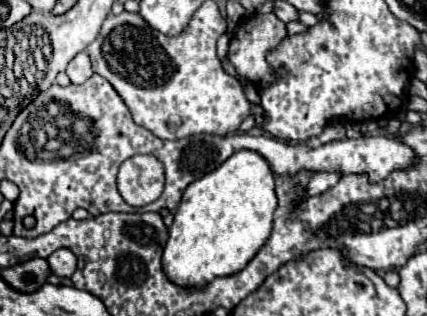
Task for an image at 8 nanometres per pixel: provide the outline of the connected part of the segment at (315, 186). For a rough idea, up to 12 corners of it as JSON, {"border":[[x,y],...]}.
{"border":[[314,174],[306,186],[308,196],[318,196],[332,188],[340,174]]}

